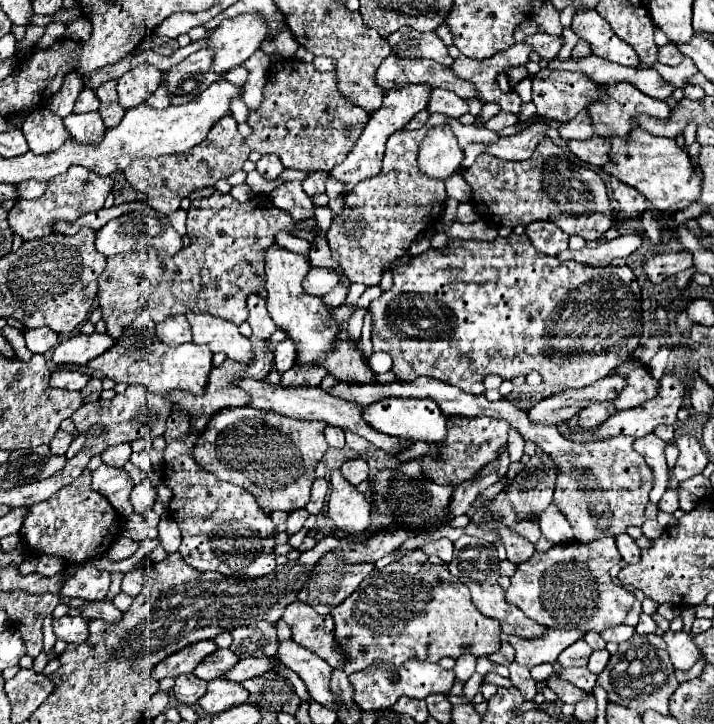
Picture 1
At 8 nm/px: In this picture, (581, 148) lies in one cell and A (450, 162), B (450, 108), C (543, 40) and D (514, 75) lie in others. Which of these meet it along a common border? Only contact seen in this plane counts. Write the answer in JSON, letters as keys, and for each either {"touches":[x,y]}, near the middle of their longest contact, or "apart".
{"A":"apart","B":"apart","C":"apart","D":"apart"}

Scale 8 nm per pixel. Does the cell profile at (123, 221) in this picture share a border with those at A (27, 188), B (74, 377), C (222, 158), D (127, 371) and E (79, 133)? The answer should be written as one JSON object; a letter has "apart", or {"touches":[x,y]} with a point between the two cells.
{"A":"apart","B":"apart","C":{"touches":[158,210]},"D":"apart","E":"apart"}

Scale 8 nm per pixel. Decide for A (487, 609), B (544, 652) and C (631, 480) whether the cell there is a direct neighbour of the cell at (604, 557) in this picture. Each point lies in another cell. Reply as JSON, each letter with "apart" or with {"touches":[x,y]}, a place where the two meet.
{"A":{"touches":[523,611]},"B":{"touches":[566,629]},"C":{"touches":[594,538]}}

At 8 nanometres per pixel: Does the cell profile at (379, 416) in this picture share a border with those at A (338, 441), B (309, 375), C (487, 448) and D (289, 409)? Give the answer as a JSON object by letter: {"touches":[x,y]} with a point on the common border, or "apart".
{"A":"apart","B":"apart","C":{"touches":[446,429]},"D":{"touches":[378,430]}}

